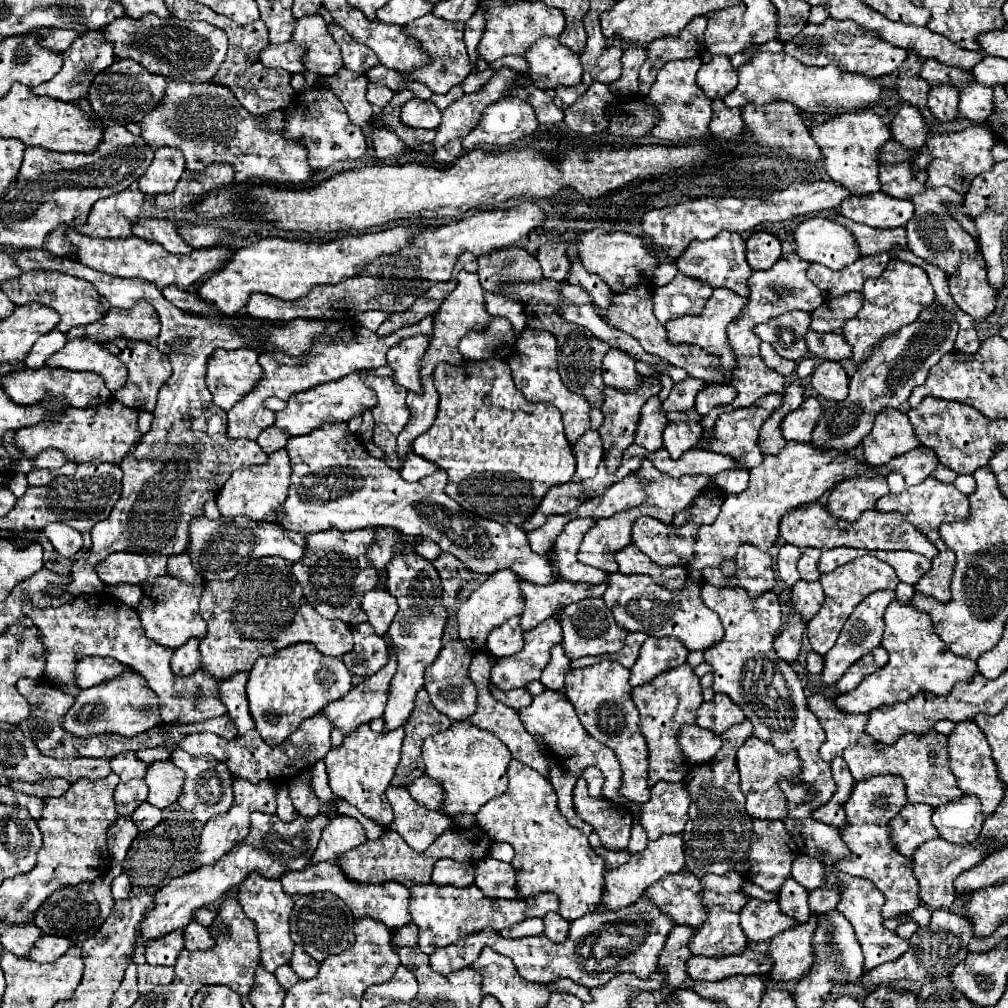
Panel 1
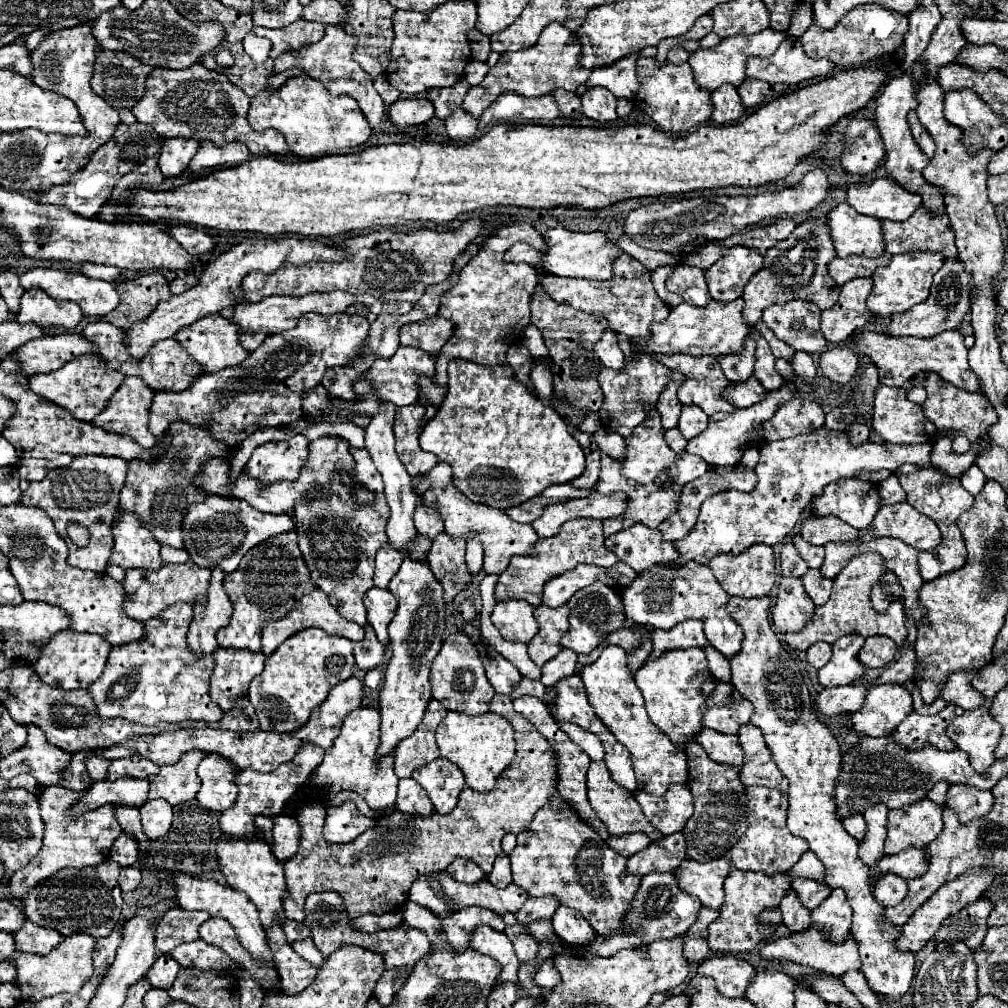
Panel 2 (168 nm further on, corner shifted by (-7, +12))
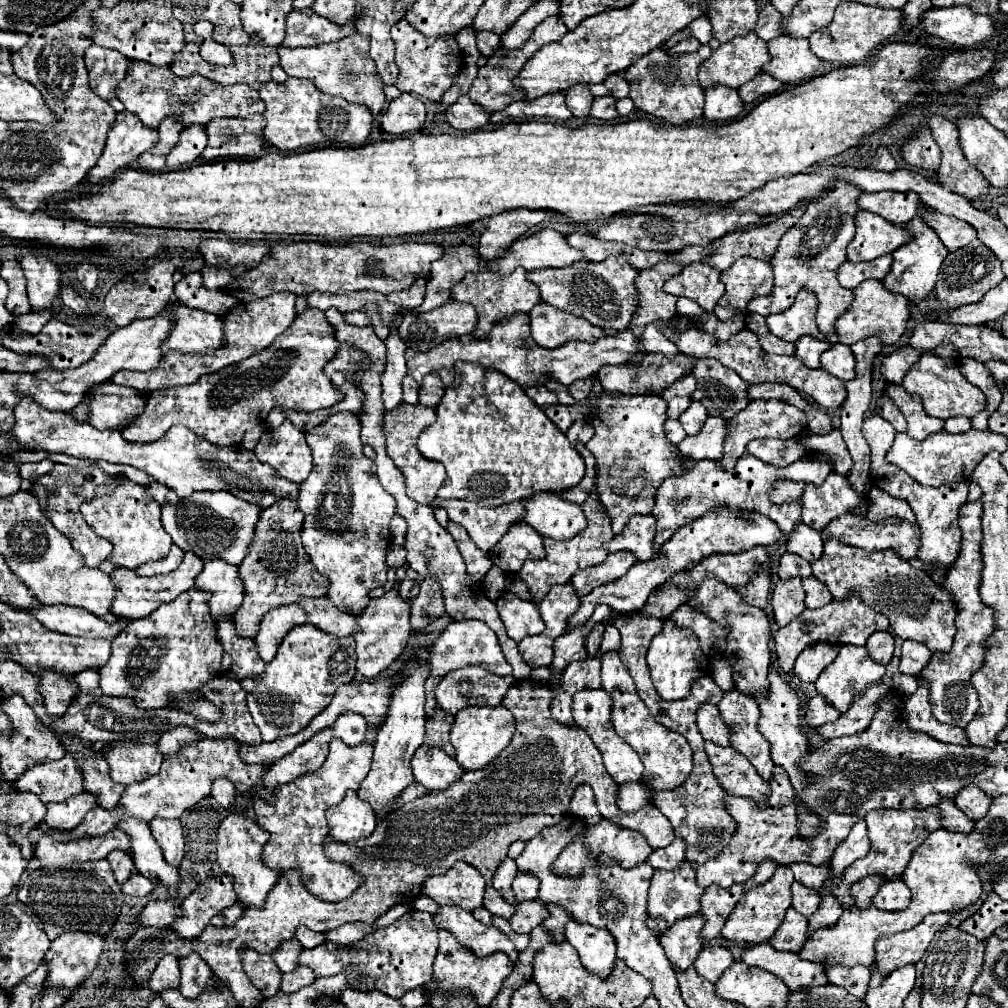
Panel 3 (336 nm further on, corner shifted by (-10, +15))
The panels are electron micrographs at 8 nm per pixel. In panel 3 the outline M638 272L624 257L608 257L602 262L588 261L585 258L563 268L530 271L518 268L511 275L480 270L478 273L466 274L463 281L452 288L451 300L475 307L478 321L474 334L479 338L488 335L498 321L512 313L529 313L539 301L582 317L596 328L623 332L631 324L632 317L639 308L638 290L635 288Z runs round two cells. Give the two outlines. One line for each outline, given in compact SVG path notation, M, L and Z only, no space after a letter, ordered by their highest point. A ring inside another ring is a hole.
M608 257L602 262L588 261L585 258L569 267L527 271L527 278L537 285L540 300L544 303L582 317L596 328L623 332L639 308L638 290L635 288L638 272L624 257Z
M515 269L511 275L500 275L487 270L478 273L468 273L463 281L459 281L451 292L451 300L468 303L475 307L478 317L475 337L484 337L490 333L498 321L504 320L512 313L529 313L540 300L540 290L537 285L528 281L527 270Z

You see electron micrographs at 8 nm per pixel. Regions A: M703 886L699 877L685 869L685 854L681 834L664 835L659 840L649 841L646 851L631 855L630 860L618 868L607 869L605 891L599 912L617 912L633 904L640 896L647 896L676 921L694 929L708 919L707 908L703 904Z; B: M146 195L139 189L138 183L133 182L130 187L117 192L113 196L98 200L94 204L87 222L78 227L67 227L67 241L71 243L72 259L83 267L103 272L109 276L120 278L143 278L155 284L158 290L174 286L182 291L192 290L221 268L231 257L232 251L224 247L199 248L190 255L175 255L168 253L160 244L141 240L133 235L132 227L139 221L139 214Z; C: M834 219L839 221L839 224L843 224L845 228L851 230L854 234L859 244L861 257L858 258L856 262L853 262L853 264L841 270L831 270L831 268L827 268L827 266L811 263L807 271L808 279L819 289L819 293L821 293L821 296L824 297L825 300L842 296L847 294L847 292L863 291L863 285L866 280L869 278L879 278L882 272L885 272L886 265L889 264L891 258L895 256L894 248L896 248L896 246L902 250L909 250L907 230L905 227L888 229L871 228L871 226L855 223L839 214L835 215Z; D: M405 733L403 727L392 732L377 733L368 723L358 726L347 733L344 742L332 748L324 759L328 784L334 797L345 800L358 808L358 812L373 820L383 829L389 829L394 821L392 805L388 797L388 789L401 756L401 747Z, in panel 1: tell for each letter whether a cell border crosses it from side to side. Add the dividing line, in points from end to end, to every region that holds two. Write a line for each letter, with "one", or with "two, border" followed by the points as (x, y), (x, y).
A: two, border (685, 870), (665, 874), (652, 883), (643, 894)
B: two, border (76, 228), (78, 231), (92, 237), (125, 238), (132, 235)
C: two, border (861, 256), (880, 254), (885, 251), (892, 257)
D: one

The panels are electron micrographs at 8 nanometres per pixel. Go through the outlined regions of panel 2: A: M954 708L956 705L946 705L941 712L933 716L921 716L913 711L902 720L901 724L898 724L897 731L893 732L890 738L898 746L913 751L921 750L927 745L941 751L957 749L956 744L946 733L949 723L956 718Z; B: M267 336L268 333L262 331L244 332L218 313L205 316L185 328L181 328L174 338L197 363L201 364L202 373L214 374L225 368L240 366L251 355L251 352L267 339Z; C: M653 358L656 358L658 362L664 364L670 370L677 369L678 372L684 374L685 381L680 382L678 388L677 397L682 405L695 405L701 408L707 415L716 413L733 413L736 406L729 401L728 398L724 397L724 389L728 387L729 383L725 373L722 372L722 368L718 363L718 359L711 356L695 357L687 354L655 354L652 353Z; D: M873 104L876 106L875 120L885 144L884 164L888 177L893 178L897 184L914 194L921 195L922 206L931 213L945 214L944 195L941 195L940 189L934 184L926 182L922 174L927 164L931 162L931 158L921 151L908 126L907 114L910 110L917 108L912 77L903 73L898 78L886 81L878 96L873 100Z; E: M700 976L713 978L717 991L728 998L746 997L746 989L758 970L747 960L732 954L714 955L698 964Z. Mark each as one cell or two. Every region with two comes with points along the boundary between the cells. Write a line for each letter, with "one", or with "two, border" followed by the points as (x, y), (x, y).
A: one
B: two, border (239, 329), (240, 343), (247, 350), (251, 351)
C: one
D: one
E: one

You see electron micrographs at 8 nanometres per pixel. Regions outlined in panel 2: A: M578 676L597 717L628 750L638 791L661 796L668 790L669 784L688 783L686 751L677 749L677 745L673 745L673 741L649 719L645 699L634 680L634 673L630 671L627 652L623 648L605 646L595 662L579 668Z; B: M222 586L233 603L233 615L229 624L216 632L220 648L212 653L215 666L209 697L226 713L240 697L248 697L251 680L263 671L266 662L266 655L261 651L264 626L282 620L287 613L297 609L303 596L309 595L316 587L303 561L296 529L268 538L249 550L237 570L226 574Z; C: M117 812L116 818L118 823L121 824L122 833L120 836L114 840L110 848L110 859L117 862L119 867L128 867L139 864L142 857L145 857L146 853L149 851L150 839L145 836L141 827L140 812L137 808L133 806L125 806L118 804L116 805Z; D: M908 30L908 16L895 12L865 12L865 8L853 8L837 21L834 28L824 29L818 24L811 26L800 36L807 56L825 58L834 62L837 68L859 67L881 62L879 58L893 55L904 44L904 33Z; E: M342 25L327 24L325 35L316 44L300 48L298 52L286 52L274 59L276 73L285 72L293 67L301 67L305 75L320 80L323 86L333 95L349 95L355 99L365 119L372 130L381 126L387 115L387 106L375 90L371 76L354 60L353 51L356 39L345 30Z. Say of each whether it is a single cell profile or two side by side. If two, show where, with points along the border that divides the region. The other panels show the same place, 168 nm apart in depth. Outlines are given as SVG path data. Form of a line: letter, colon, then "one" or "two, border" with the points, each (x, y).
A: one
B: two, border (220, 648), (233, 647), (260, 651)
C: two, border (122, 831), (128, 831), (136, 839), (138, 851), (142, 856)
D: one
E: one

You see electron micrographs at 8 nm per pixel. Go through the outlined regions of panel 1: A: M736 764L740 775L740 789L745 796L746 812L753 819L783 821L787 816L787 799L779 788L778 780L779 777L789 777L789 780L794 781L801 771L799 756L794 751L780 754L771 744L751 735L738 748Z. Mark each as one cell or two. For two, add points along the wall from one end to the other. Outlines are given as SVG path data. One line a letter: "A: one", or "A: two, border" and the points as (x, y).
A: one

